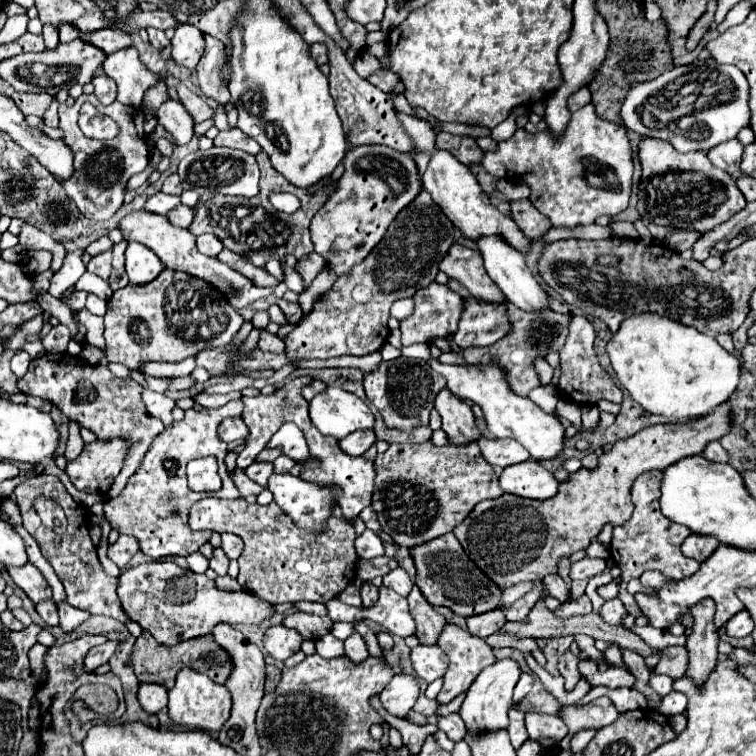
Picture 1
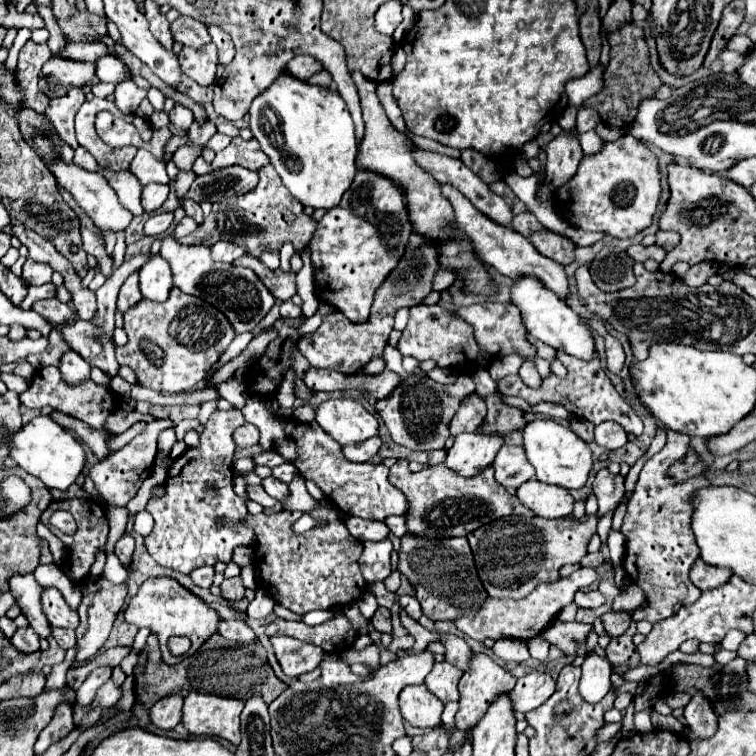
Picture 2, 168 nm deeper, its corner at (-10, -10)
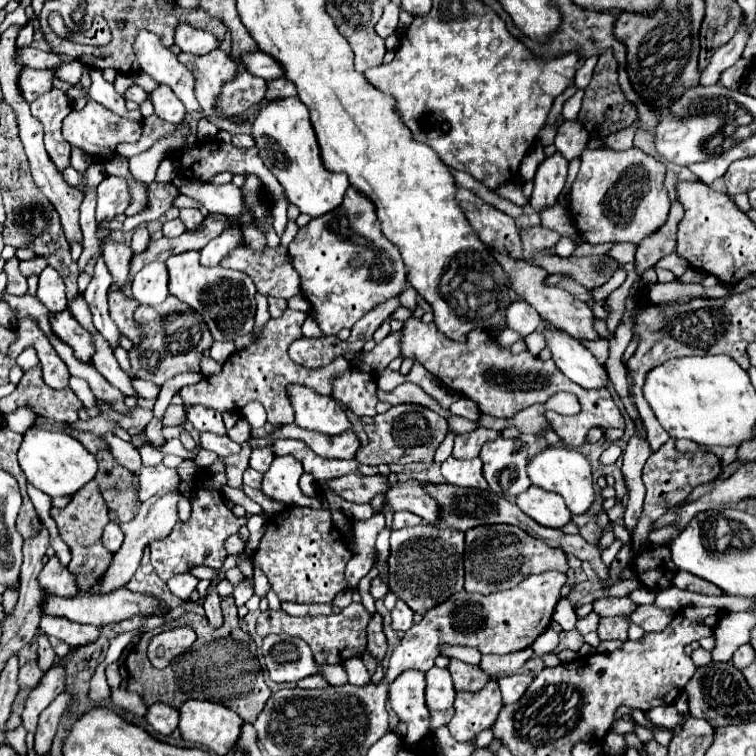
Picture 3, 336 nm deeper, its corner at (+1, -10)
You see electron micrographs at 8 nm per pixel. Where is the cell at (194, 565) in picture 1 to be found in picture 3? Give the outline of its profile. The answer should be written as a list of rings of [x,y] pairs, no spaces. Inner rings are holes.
[[[180,573],[180,575],[172,577],[166,585],[172,591],[172,595],[176,595],[180,599],[188,599],[192,595],[192,591],[196,589],[198,579],[192,573]]]

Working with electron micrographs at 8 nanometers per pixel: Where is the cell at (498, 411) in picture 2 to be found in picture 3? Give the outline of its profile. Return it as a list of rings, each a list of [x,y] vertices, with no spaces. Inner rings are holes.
[[[476,429],[468,435],[458,435],[454,439],[452,457],[456,457],[456,459],[474,459],[474,457],[478,457],[478,453],[480,453],[480,449],[486,441],[494,441],[498,437],[500,437],[500,433],[492,431],[492,429]]]

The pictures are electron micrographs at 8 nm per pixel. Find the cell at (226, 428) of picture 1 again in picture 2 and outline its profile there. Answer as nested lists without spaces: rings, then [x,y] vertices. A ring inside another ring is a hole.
[[[245,423],[233,433],[233,441],[237,447],[253,447],[259,443],[259,429],[251,423]]]

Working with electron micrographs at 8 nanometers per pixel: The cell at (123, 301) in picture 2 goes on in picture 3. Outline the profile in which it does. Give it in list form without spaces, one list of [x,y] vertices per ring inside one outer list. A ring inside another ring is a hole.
[[[114,291],[110,295],[110,315],[116,321],[120,333],[126,335],[134,345],[140,343],[140,339],[142,339],[142,331],[134,319],[134,311],[138,305],[140,303],[136,299],[124,297],[124,293],[120,293],[120,291]]]

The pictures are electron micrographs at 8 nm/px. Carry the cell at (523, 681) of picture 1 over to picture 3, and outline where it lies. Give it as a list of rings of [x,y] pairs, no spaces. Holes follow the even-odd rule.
[[[502,675],[498,677],[498,685],[502,691],[502,699],[504,703],[516,703],[524,691],[530,687],[532,677],[530,675]]]

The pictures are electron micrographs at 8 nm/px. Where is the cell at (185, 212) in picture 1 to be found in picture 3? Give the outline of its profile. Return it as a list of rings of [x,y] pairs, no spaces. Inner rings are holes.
[[[174,219],[174,221],[168,221],[164,223],[164,237],[178,237],[186,231],[184,223],[180,219]]]

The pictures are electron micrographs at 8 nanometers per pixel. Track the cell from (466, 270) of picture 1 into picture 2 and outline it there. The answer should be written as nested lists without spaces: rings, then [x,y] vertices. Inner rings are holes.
[[[439,269],[435,279],[433,279],[433,289],[435,291],[443,291],[447,287],[451,287],[455,283],[455,271],[445,271],[445,269]]]

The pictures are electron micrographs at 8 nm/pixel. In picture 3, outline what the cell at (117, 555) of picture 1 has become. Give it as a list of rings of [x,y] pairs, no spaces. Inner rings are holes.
[[[112,519],[112,521],[106,525],[106,529],[104,529],[102,543],[104,543],[106,549],[110,549],[112,553],[116,553],[116,551],[120,549],[122,539],[124,539],[124,533],[122,533],[122,529],[120,529],[120,523]]]

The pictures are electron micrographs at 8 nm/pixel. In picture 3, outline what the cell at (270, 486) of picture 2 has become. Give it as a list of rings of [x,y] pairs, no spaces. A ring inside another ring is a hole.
[[[248,467],[248,469],[244,471],[244,485],[250,485],[250,487],[254,487],[254,489],[260,489],[260,483],[262,483],[262,473],[258,473],[256,469]]]

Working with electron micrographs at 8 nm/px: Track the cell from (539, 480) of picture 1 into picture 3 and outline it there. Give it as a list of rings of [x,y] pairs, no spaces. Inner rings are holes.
[[[532,485],[528,491],[520,493],[516,497],[518,507],[532,517],[536,523],[544,527],[562,529],[566,523],[572,521],[572,513],[568,511],[564,499],[552,491],[544,491],[542,487]]]

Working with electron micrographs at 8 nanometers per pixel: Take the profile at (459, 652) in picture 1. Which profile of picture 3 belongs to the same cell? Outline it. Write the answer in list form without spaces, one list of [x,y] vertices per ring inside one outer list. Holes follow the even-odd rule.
[[[488,681],[478,693],[456,693],[456,713],[448,725],[452,737],[456,741],[472,741],[480,731],[492,729],[500,707],[502,697],[496,681]]]

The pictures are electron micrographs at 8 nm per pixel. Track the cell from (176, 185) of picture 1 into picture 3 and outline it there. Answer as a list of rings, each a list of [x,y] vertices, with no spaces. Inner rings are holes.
[[[182,209],[180,219],[184,221],[186,229],[194,231],[194,227],[200,227],[200,221],[204,221],[204,215],[200,211],[196,211],[196,209]]]

